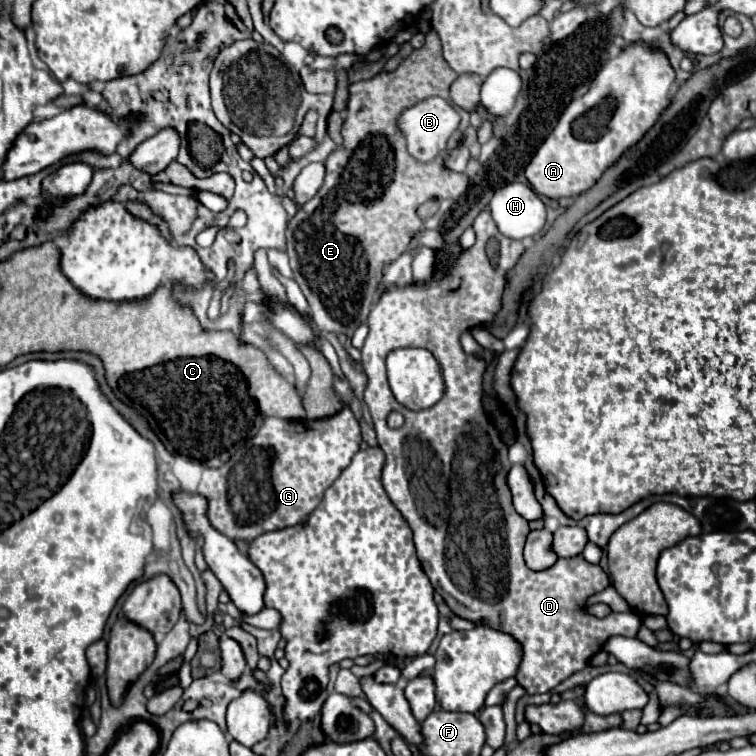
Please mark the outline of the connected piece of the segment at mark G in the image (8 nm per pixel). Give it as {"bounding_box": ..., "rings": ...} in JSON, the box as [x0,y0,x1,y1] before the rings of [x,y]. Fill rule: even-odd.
{"bounding_box":[198,408,360,542],"rings":[[[342,408],[338,414],[322,420],[312,420],[312,428],[300,420],[266,418],[258,434],[224,466],[206,468],[202,474],[198,494],[208,500],[212,528],[230,540],[252,542],[264,532],[306,524],[326,488],[334,484],[360,450],[360,442],[360,422],[350,408]]]}

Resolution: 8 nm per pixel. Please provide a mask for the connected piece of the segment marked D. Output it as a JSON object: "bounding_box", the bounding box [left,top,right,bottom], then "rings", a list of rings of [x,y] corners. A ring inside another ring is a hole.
{"bounding_box":[362,232,640,696],"rings":[[[476,232],[476,244],[468,250],[462,250],[454,264],[444,264],[444,252],[436,252],[436,262],[432,278],[424,282],[412,282],[406,286],[388,286],[378,302],[374,304],[368,316],[368,336],[362,346],[362,368],[368,374],[368,386],[364,392],[364,402],[370,408],[374,428],[378,434],[378,444],[386,454],[386,466],[382,472],[384,488],[402,512],[414,532],[414,544],[422,570],[430,580],[438,580],[442,596],[448,600],[452,612],[474,624],[486,624],[494,630],[510,634],[522,646],[522,660],[516,670],[518,686],[526,690],[528,696],[550,692],[568,676],[580,672],[588,666],[590,658],[602,650],[604,642],[610,636],[636,636],[640,628],[640,618],[634,612],[596,618],[586,612],[586,600],[592,594],[602,592],[610,582],[606,572],[598,564],[590,564],[582,554],[576,558],[558,558],[548,570],[528,570],[524,562],[524,542],[530,532],[528,520],[524,520],[512,504],[512,494],[506,482],[506,476],[512,468],[508,460],[508,446],[502,442],[498,428],[488,420],[482,404],[482,378],[486,372],[486,362],[482,358],[470,356],[460,346],[460,334],[476,326],[490,324],[500,310],[502,292],[506,280],[492,268],[486,256],[486,242],[490,238],[500,238],[498,232]],[[404,346],[428,348],[438,362],[442,362],[446,392],[438,404],[426,410],[412,412],[400,402],[396,402],[388,376],[386,376],[386,356]],[[392,410],[404,414],[406,422],[402,428],[392,430],[386,424],[386,418]]]}

